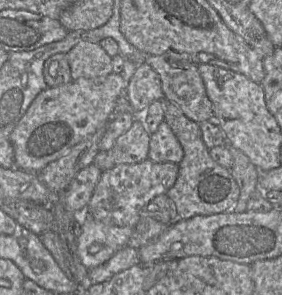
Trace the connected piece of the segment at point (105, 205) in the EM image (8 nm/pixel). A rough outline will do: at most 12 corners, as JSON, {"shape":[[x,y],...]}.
{"shape":[[149,158],[102,171],[86,211],[133,226],[167,194],[178,164]]}

